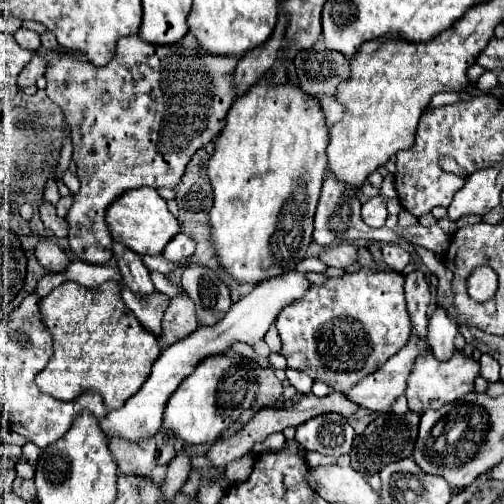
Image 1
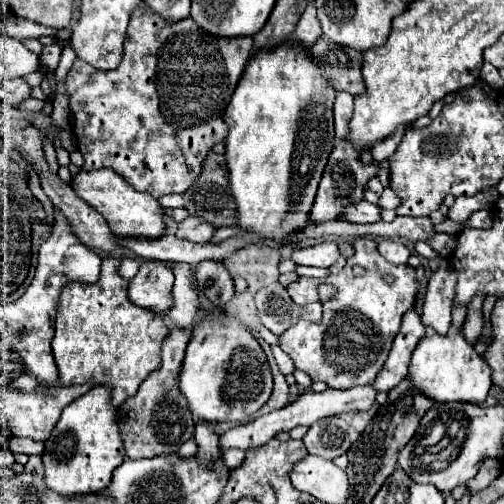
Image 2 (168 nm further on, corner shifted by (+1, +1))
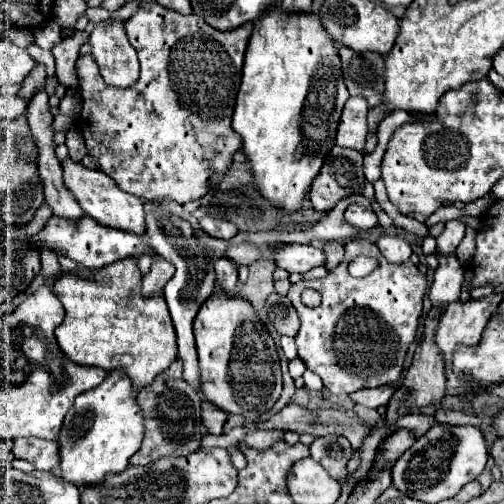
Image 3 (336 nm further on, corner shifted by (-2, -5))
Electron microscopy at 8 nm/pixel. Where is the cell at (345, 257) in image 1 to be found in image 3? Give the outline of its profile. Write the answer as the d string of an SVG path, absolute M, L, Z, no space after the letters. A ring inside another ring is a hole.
M290 244L284 248L276 248L272 256L278 262L278 268L284 268L288 272L300 272L300 274L326 264L326 254L320 248L314 248L310 244L306 246Z

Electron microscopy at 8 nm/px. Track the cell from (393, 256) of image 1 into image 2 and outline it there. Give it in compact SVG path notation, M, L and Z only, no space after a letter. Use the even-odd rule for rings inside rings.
M381 240L379 242L379 254L393 264L407 264L407 260L411 256L409 248L397 240Z

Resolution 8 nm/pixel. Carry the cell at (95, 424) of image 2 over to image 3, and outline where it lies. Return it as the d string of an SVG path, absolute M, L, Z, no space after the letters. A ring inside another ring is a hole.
M122 370L106 374L104 382L78 396L66 414L58 434L60 478L76 486L96 486L110 474L126 470L132 454L142 444L142 412L136 406L136 390Z

